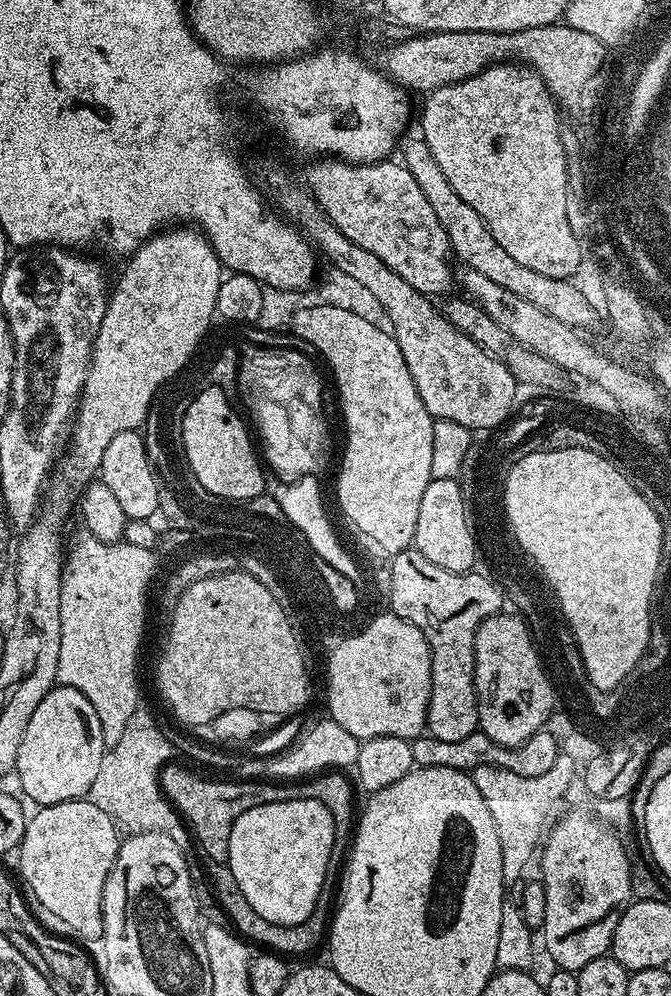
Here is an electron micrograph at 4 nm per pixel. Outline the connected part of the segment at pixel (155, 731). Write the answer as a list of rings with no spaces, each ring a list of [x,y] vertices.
[[[146,708],[137,709],[118,742],[105,751],[88,799],[107,816],[111,816],[123,827],[125,825],[129,833],[164,832],[173,837],[180,847],[185,847],[190,840],[187,827],[165,798],[160,783],[154,782],[154,772],[160,772],[171,761],[171,752],[172,746],[153,716]]]

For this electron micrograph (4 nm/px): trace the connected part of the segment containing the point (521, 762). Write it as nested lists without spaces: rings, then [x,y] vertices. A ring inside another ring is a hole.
[[[479,730],[466,734],[459,742],[442,742],[430,734],[421,734],[411,741],[412,762],[415,767],[429,768],[430,766],[450,766],[451,768],[462,768],[471,770],[478,766],[498,766],[502,770],[510,770],[514,774],[522,774],[522,778],[538,778],[538,774],[544,774],[544,769],[552,764],[556,758],[556,745],[553,744],[551,736],[536,736],[535,740],[529,741],[527,748],[507,748],[494,738],[490,738]]]

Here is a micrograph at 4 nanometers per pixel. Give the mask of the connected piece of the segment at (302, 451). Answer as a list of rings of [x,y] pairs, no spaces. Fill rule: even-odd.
[[[248,346],[239,353],[236,388],[248,407],[250,420],[252,415],[251,423],[266,464],[268,459],[267,467],[272,467],[280,478],[316,476],[328,452],[328,420],[324,417],[320,372],[302,353],[272,347]]]

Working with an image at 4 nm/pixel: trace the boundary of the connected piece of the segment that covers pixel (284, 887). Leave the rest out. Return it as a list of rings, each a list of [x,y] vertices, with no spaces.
[[[275,800],[269,804],[259,804],[238,822],[234,822],[234,830],[230,830],[230,850],[226,861],[227,871],[234,874],[234,882],[246,894],[246,902],[254,906],[266,922],[275,924],[301,924],[310,918],[314,910],[323,880],[326,878],[327,863],[330,862],[331,847],[334,846],[334,818],[330,818],[330,810],[317,800]]]

